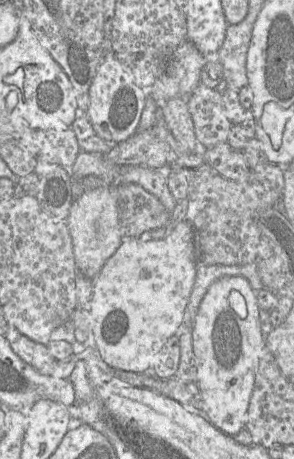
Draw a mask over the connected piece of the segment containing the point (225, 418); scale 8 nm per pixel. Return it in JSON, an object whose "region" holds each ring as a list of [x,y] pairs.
{"region":[[[227,276],[210,285],[193,321],[192,344],[203,411],[212,425],[233,437],[246,426],[259,358],[266,346],[256,291],[247,279]]]}

